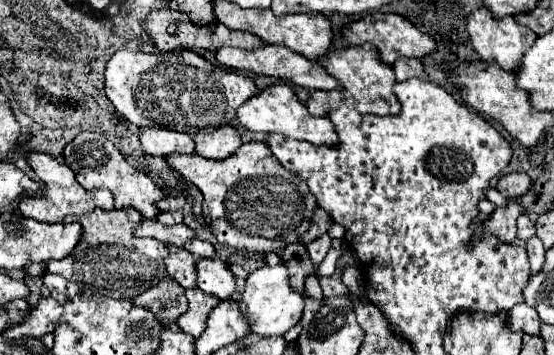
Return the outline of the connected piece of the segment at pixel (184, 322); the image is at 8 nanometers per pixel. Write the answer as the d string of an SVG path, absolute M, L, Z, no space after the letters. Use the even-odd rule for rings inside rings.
M189 288L185 290L185 296L189 300L189 308L185 314L179 316L177 326L195 338L199 338L205 330L205 322L209 312L219 304L219 298L213 298L211 294L205 294L201 288Z

